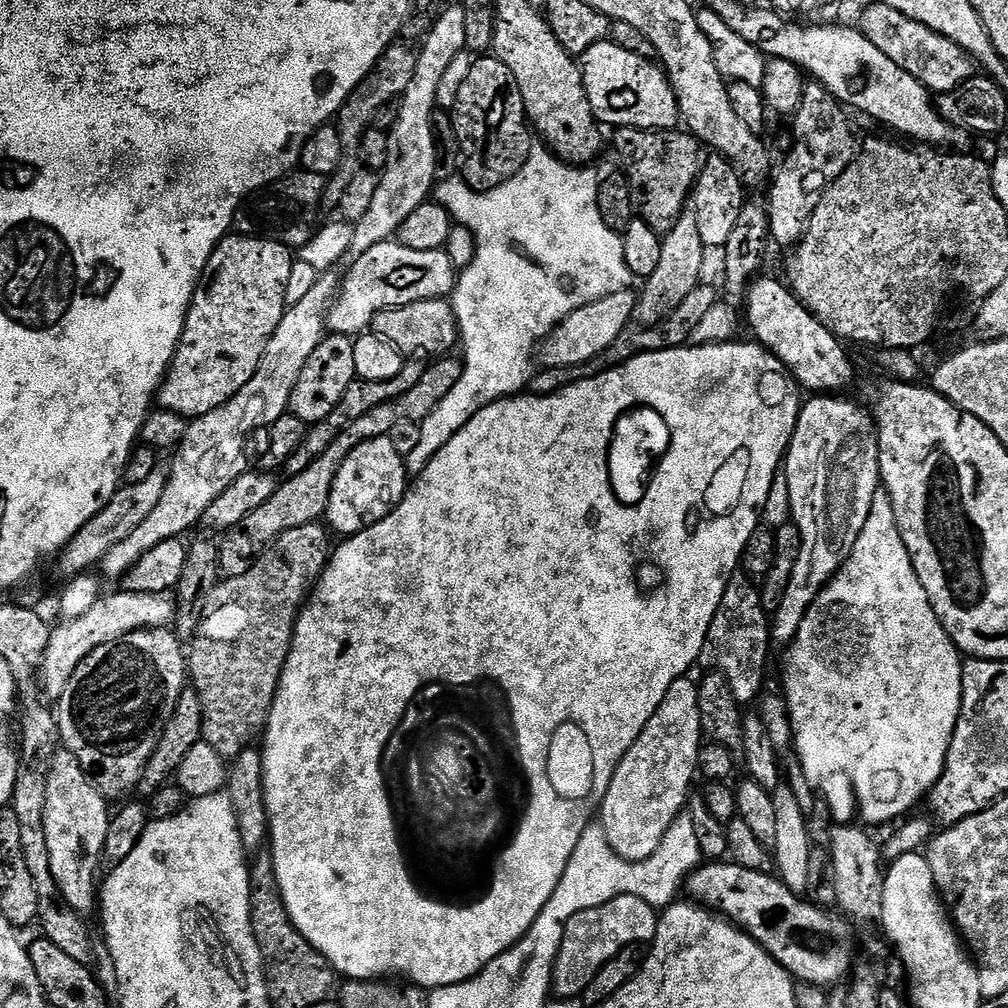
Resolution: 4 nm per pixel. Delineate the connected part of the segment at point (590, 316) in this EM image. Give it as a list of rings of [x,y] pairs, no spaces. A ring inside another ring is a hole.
[[[625,290],[618,294],[610,294],[606,298],[598,298],[598,302],[590,302],[574,310],[549,336],[540,341],[539,363],[541,360],[544,368],[569,368],[582,362],[590,362],[590,358],[605,352],[633,323],[632,315],[637,299],[635,291]]]

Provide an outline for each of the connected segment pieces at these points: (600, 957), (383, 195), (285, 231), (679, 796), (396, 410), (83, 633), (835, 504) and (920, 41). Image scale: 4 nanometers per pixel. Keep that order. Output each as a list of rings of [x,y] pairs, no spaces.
[[[619,896],[602,906],[594,906],[590,910],[582,910],[578,914],[574,914],[574,918],[570,918],[564,923],[564,933],[556,955],[556,965],[552,967],[553,993],[560,998],[579,997],[590,982],[590,978],[594,978],[594,974],[598,974],[598,970],[602,966],[606,966],[606,962],[610,962],[610,958],[614,958],[614,954],[618,954],[618,950],[631,944],[644,946],[651,942],[656,937],[659,921],[657,909],[651,908],[637,896]]]
[[[460,6],[446,9],[441,16],[439,13],[433,19],[431,30],[424,35],[416,52],[414,79],[410,86],[406,86],[403,96],[399,97],[400,109],[388,132],[390,154],[386,166],[379,173],[378,190],[374,190],[370,210],[362,214],[352,234],[350,252],[353,257],[361,256],[366,250],[370,250],[370,246],[378,246],[383,240],[393,239],[408,215],[418,210],[418,206],[422,206],[433,195],[434,181],[437,179],[438,149],[432,118],[438,111],[438,86],[442,83],[450,62],[465,51],[465,42],[466,14]]]
[[[293,170],[284,179],[251,192],[238,206],[235,231],[239,235],[256,236],[260,240],[277,240],[293,250],[305,248],[318,231],[316,219],[322,216],[325,183],[323,176]]]
[[[681,678],[675,680],[666,690],[666,698],[662,698],[662,706],[654,710],[654,718],[646,722],[642,734],[626,750],[626,754],[618,762],[614,770],[614,778],[604,795],[598,809],[598,823],[603,828],[610,846],[623,860],[645,860],[658,850],[668,827],[676,821],[677,816],[685,811],[693,791],[692,779],[697,779],[696,763],[698,750],[702,743],[700,715],[698,714],[698,690],[695,679]]]
[[[452,358],[433,359],[425,367],[422,378],[418,378],[418,383],[411,390],[406,390],[406,394],[402,394],[396,400],[382,402],[382,406],[374,406],[374,410],[370,410],[370,414],[362,414],[362,418],[354,418],[354,422],[350,422],[347,430],[338,434],[338,438],[334,438],[334,442],[330,442],[330,446],[326,446],[326,450],[317,460],[310,462],[306,470],[281,479],[277,483],[274,495],[265,504],[258,506],[254,514],[238,522],[236,528],[223,533],[219,541],[221,573],[225,577],[246,574],[246,570],[254,566],[254,562],[263,554],[264,549],[273,544],[279,536],[286,534],[286,530],[294,530],[294,526],[306,526],[323,521],[328,510],[334,478],[338,478],[338,470],[341,469],[342,462],[346,462],[346,454],[350,454],[354,446],[370,438],[388,435],[389,430],[398,422],[407,420],[422,422],[434,410],[434,406],[438,406],[438,402],[442,402],[442,398],[446,398],[446,394],[454,390],[464,365],[459,359],[448,359]]]
[[[117,590],[113,596],[101,595],[96,604],[86,610],[86,614],[69,619],[61,628],[53,627],[52,637],[46,646],[46,654],[42,658],[38,673],[43,691],[49,697],[60,697],[62,690],[66,690],[66,682],[70,682],[74,670],[78,670],[82,658],[86,658],[86,654],[90,654],[98,646],[143,628],[168,628],[178,612],[177,605],[173,601],[171,604],[168,599],[167,595],[134,594]]]
[[[816,394],[803,401],[800,416],[796,419],[796,429],[788,443],[788,451],[782,461],[782,475],[786,478],[790,490],[790,517],[800,531],[800,553],[798,562],[794,562],[794,574],[786,586],[786,594],[778,610],[770,620],[770,636],[781,646],[792,643],[798,626],[814,598],[824,589],[824,585],[835,576],[836,571],[846,562],[870,510],[874,506],[874,494],[881,487],[880,447],[876,437],[876,422],[871,411],[852,400],[839,400],[836,394]]]
[[[886,2],[870,5],[861,14],[858,27],[866,38],[870,38],[870,42],[874,42],[874,46],[878,46],[878,50],[882,50],[882,54],[886,54],[886,58],[890,58],[890,62],[902,66],[906,74],[918,78],[929,93],[953,92],[974,74],[974,60],[966,50],[962,50],[962,46],[930,30],[930,26],[922,26],[922,22],[894,10],[894,6]]]

